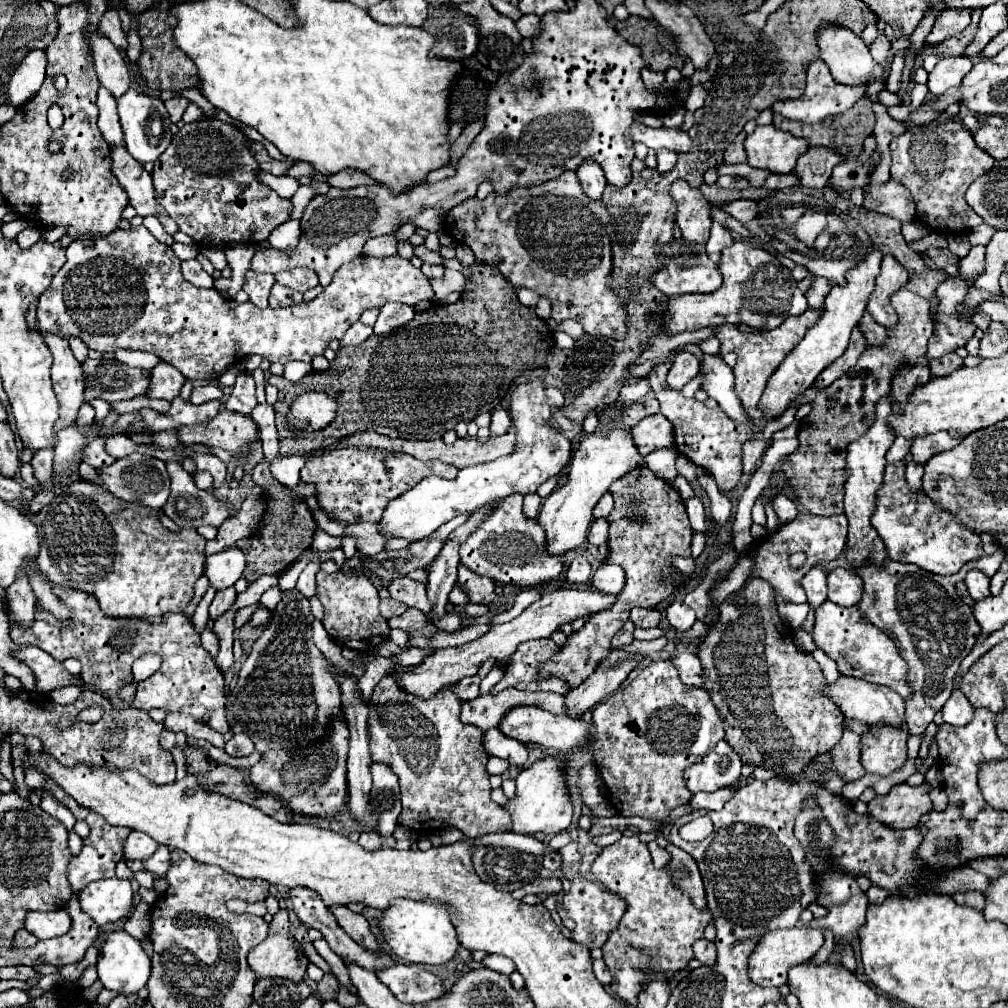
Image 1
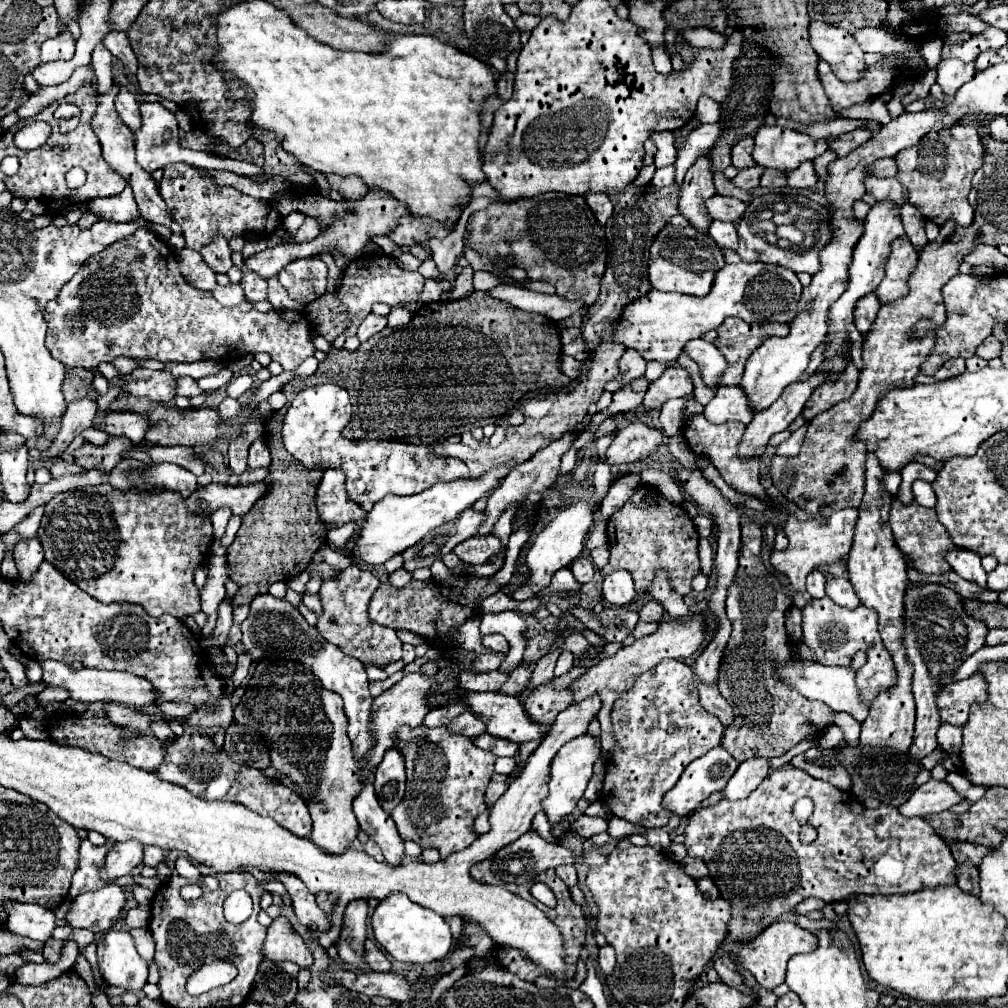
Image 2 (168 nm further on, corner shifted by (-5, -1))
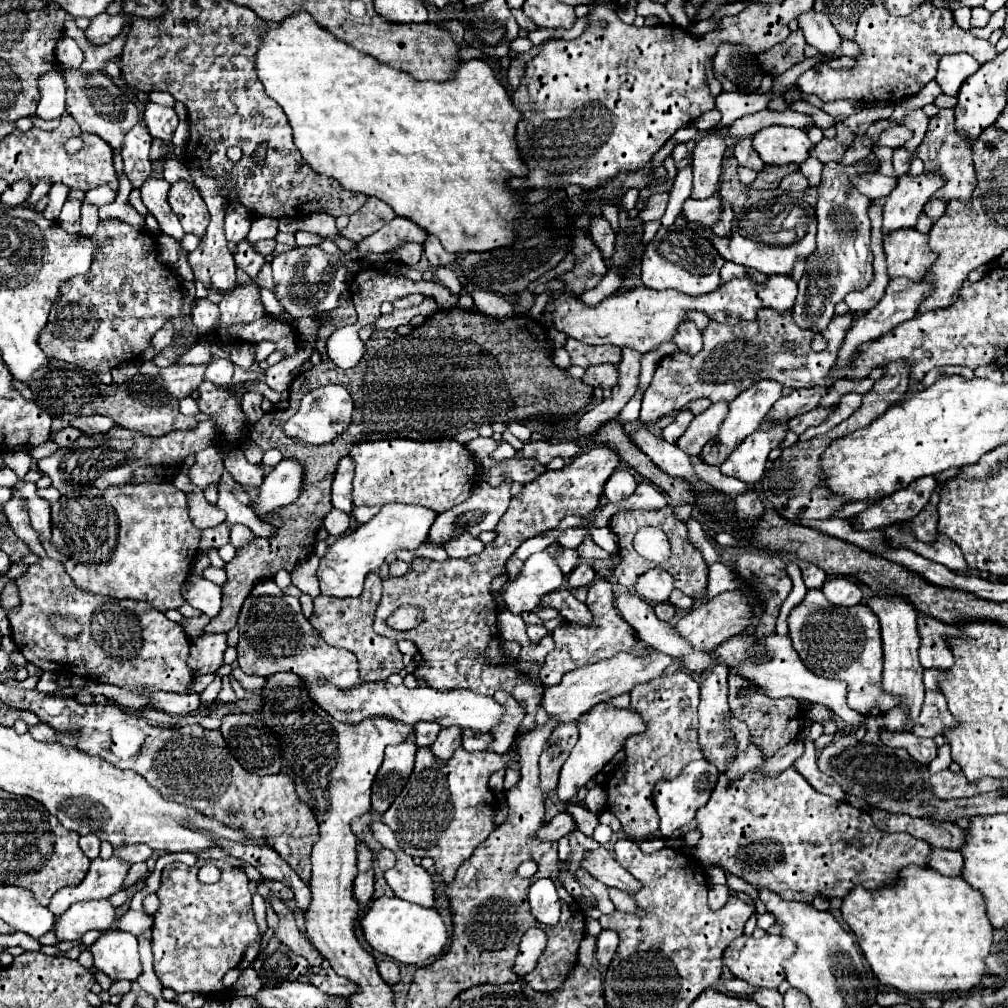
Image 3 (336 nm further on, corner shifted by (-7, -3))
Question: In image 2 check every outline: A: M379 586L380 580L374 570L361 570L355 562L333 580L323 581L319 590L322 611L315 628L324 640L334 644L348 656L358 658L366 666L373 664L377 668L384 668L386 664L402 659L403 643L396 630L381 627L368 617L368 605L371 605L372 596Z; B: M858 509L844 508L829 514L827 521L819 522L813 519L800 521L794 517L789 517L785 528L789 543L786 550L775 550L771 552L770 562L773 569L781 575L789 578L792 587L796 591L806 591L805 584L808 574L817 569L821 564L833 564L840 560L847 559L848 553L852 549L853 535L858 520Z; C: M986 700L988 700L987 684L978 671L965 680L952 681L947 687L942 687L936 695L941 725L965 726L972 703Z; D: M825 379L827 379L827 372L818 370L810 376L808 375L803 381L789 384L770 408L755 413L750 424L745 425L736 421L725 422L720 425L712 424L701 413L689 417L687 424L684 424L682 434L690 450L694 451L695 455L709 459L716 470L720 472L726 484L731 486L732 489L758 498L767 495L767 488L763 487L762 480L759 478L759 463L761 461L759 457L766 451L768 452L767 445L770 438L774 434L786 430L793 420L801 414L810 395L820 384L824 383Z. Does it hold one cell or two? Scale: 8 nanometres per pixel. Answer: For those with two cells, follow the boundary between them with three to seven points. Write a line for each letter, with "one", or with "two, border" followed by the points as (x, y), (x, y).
A: one
B: one
C: one
D: two, border (746, 425), (739, 439), (737, 453), (744, 460), (753, 456), (758, 457)

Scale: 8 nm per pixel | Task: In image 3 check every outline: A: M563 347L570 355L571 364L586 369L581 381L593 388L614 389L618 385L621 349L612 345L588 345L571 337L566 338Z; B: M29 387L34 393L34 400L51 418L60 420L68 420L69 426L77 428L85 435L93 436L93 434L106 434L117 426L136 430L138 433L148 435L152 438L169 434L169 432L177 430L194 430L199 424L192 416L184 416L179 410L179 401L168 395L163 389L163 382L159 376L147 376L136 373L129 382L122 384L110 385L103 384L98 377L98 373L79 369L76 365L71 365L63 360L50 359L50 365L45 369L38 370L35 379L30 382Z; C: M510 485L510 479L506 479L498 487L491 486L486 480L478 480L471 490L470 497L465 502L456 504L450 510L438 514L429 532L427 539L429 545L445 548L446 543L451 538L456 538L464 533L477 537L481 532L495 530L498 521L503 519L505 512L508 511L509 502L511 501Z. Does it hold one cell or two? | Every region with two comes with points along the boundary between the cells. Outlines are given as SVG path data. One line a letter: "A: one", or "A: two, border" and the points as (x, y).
A: two, border (617, 365), (613, 362), (605, 362), (590, 365), (586, 369)
B: two, border (69, 421), (79, 415), (95, 413), (107, 415), (117, 424)
C: one

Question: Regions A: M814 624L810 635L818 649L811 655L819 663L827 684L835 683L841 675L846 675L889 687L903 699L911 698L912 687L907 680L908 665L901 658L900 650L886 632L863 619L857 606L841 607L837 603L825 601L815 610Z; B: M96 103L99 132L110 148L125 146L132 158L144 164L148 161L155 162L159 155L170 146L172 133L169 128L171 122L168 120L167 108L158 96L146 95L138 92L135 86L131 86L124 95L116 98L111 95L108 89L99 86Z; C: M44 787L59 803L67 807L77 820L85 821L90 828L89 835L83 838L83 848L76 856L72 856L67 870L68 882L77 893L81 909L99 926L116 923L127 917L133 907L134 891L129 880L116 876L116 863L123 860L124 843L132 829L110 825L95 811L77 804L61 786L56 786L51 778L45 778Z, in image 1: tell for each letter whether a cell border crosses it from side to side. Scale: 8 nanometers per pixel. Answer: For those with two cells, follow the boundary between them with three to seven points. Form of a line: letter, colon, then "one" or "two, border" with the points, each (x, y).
A: two, border (818, 649), (820, 648), (835, 663), (842, 674)
B: two, border (116, 98), (116, 111), (123, 134), (124, 145)
C: two, border (115, 876), (95, 880), (77, 893)

